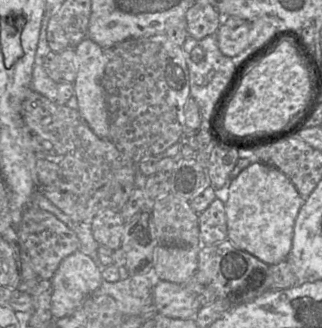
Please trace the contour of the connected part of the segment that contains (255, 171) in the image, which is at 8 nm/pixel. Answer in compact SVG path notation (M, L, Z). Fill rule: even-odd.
M262 162L253 163L250 166L243 169L236 178L230 179L229 197L228 197L228 200L225 202L228 239L238 248L249 252L250 254L254 255L261 261L267 263L268 265L278 264L279 262L287 259L290 254L290 251L292 248L292 242L293 242L295 221L304 201L305 200L302 198L302 196L300 195L299 191L292 183L292 181L278 168L271 165L267 165Z

